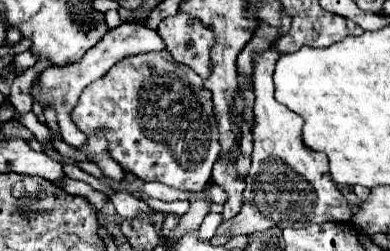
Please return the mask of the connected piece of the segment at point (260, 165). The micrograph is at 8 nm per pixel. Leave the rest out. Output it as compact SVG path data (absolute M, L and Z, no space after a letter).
M272 43L272 51L264 51L264 55L256 55L254 67L254 89L256 89L256 105L254 105L254 153L252 167L246 177L246 203L236 215L236 219L224 221L216 235L252 235L256 231L264 231L270 227L304 227L306 223L326 223L326 221L348 221L350 219L350 203L342 195L342 191L328 179L328 159L308 147L300 139L300 131L304 119L290 111L286 105L274 99L274 83L272 71L276 59L282 53L276 51L276 43Z

